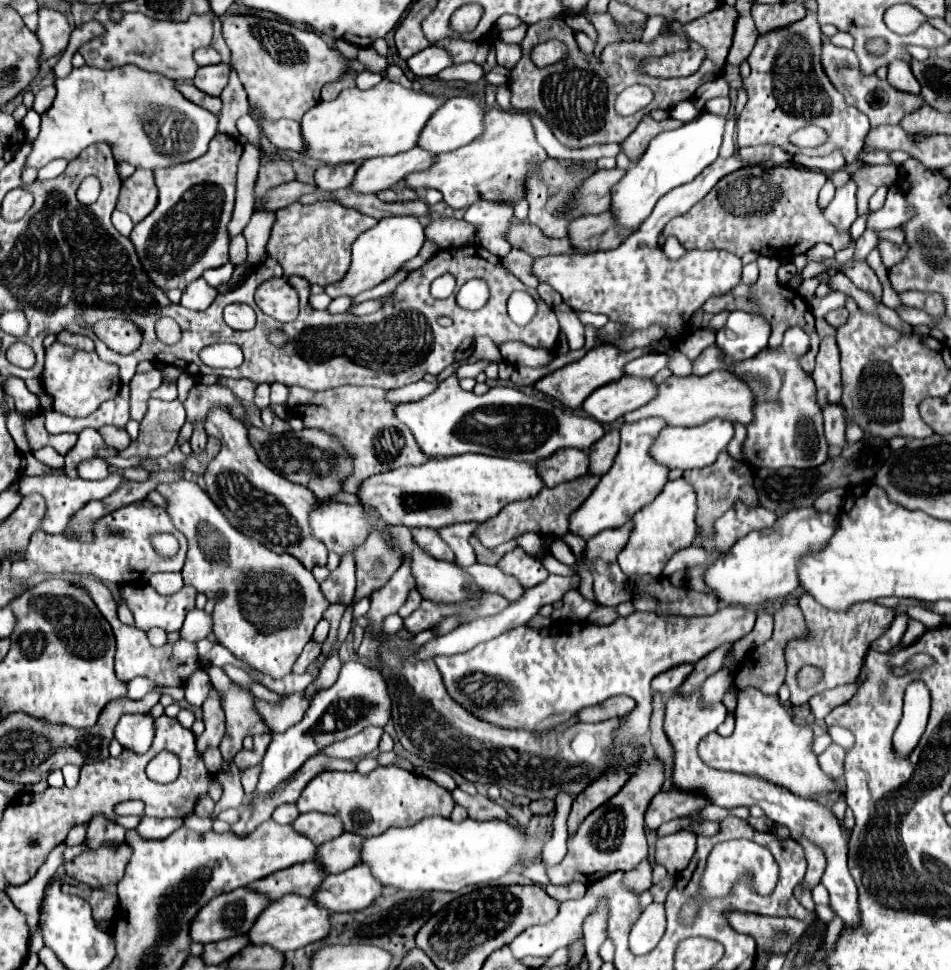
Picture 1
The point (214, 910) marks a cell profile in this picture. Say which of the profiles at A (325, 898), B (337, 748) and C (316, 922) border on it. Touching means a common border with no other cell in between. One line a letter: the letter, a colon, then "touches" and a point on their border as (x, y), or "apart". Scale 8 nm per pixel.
A: apart
B: apart
C: touches (255, 919)

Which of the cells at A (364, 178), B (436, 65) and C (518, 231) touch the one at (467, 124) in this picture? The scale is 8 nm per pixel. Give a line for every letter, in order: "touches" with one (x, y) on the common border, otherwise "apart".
A: touches (426, 151)
B: apart
C: apart

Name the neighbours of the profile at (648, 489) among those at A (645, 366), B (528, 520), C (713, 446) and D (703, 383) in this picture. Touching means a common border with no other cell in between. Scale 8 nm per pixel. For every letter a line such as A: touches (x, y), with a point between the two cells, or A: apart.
A: apart
B: touches (581, 503)
C: touches (650, 453)
D: touches (648, 418)

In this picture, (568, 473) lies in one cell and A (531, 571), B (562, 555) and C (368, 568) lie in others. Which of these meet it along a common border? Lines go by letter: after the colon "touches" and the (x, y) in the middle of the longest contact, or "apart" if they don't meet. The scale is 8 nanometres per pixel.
A: apart
B: apart
C: apart

